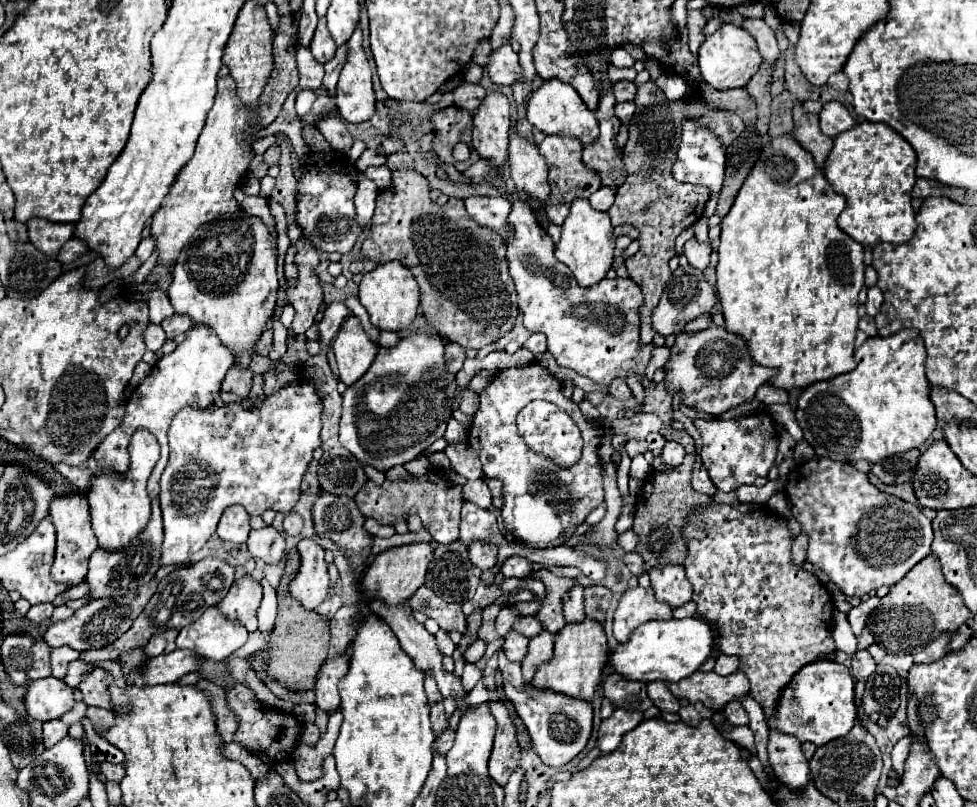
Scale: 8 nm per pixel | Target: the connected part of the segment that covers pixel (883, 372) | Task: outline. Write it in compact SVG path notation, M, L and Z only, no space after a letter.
M899 330L885 338L867 338L865 344L855 350L855 360L857 368L853 372L811 384L801 392L797 400L797 422L803 430L803 438L813 446L817 456L839 462L867 460L875 464L893 454L921 448L937 426L935 408L929 400L929 382L925 376L925 344L921 334L917 330Z

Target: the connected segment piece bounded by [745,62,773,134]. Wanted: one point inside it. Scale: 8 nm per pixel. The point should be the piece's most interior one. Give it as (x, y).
(758, 87)

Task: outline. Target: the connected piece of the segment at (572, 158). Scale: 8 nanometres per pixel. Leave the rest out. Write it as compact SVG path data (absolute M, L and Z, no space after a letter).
M545 136L545 140L539 146L541 154L547 158L549 162L549 186L551 186L551 194L547 198L545 210L547 216L553 224L563 224L567 214L569 214L569 206L573 200L577 198L589 198L593 192L597 192L601 188L601 182L597 180L597 174L591 172L589 168L585 168L583 160L581 160L581 152L583 152L583 144L579 140L573 138L561 138L561 136Z

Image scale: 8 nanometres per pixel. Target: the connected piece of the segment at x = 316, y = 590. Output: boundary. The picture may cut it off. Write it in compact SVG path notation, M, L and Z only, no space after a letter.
M301 540L297 550L301 554L301 566L297 578L289 582L289 594L307 610L315 610L325 600L329 588L325 552L313 540Z

